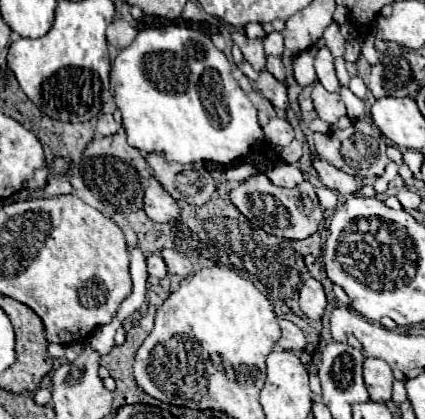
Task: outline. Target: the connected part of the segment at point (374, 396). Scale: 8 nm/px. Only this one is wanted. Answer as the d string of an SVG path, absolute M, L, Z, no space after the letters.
M368 357L364 361L364 383L372 401L378 401L378 403L390 401L392 381L394 381L394 375L386 361L374 359L374 357Z

